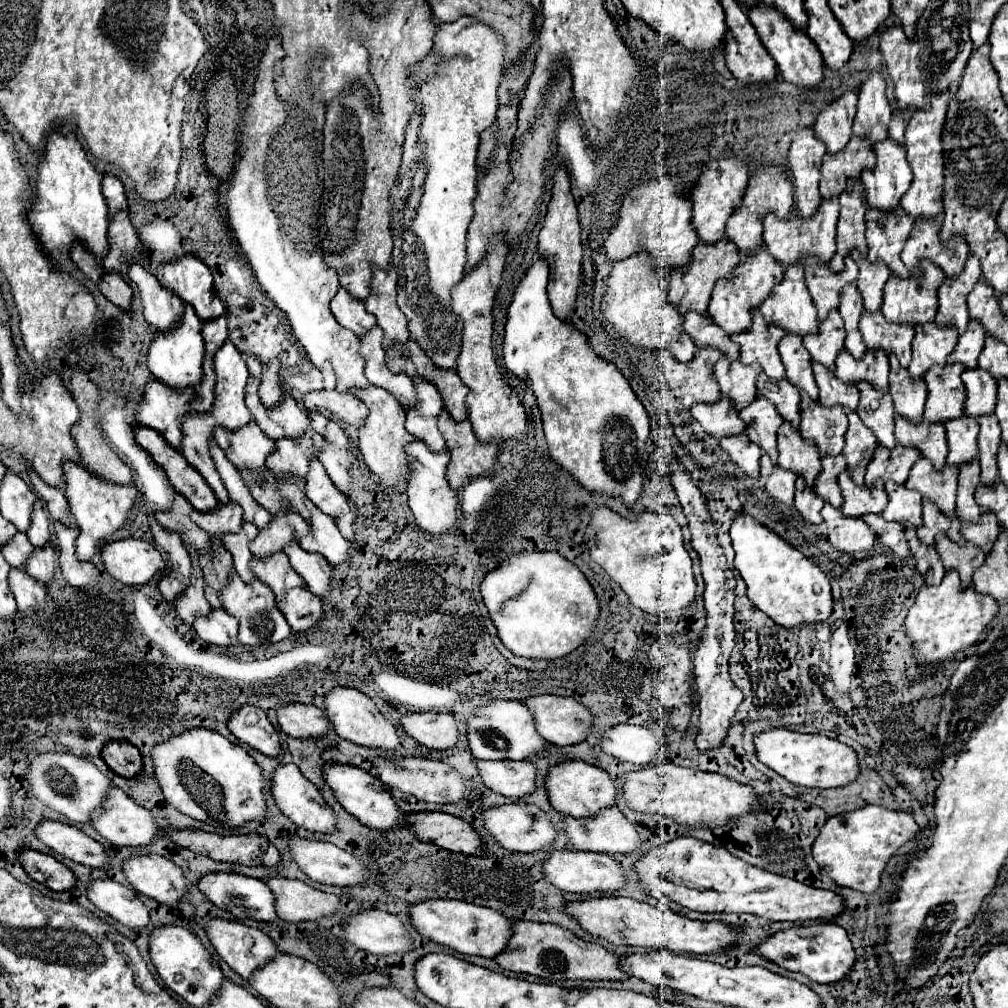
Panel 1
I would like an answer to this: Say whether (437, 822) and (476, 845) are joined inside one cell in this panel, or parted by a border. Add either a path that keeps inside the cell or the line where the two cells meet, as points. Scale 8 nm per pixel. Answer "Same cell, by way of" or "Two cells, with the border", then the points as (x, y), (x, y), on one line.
Same cell, by way of (456, 833)

